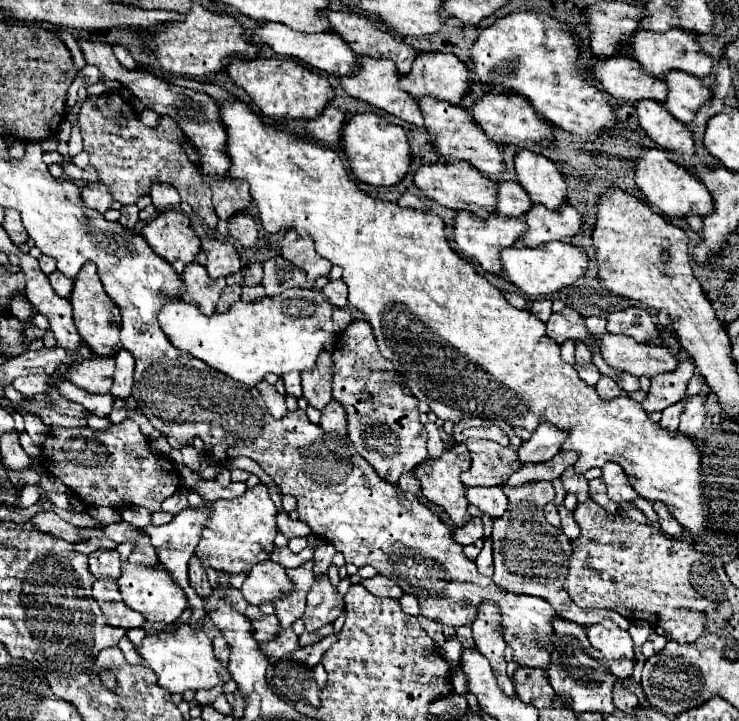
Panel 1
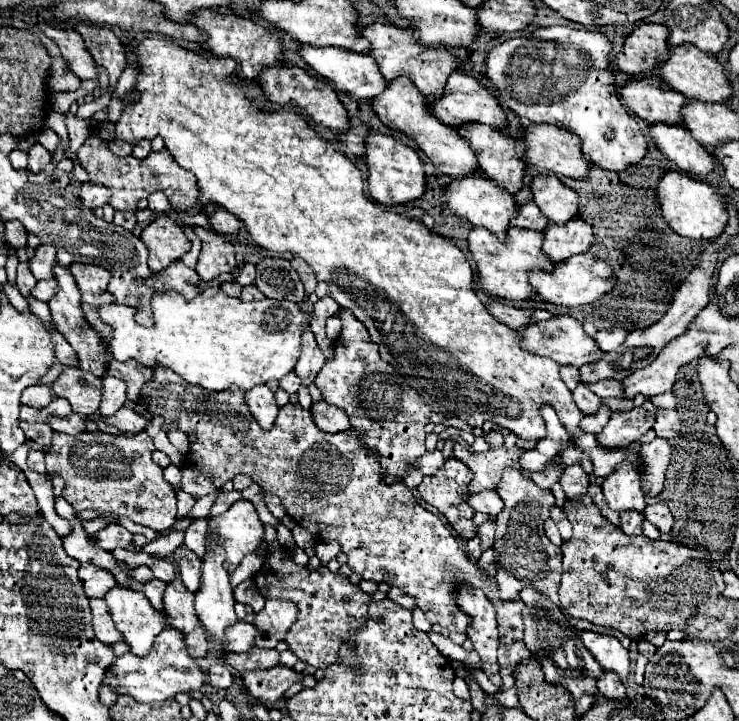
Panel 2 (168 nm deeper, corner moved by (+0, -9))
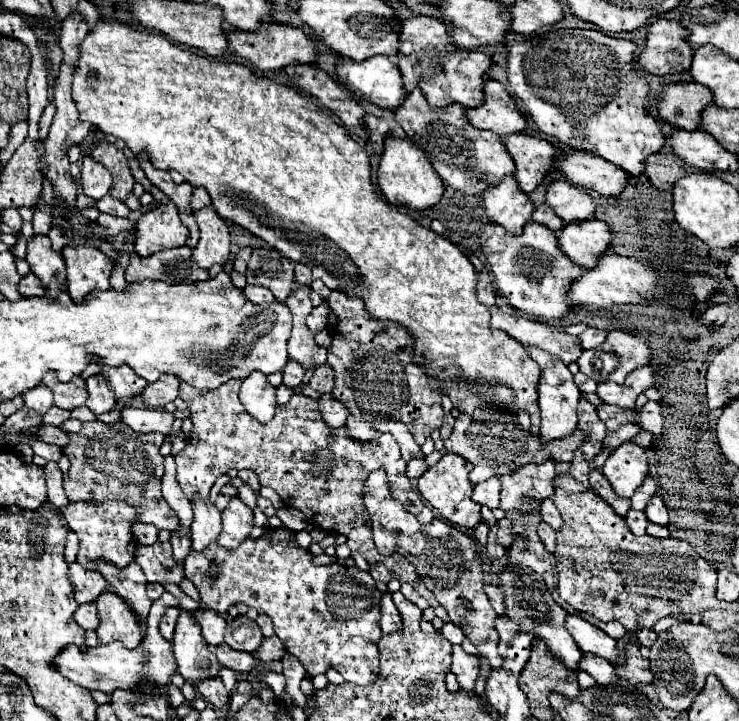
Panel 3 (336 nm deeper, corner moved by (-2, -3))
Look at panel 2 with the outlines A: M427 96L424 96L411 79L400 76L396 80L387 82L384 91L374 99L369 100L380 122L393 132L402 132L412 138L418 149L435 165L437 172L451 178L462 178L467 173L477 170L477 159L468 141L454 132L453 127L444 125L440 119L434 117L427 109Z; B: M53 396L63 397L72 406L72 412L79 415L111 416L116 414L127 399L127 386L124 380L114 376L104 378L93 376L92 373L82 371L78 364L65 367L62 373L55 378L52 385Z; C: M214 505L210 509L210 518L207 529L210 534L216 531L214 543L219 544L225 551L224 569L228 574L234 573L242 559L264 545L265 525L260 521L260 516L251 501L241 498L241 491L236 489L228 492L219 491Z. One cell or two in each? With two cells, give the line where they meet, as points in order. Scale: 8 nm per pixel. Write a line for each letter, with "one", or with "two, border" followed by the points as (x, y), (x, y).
A: one
B: two, border (102, 378), (102, 393), (97, 408), (97, 415)
C: two, border (240, 499), (224, 512), (210, 517)

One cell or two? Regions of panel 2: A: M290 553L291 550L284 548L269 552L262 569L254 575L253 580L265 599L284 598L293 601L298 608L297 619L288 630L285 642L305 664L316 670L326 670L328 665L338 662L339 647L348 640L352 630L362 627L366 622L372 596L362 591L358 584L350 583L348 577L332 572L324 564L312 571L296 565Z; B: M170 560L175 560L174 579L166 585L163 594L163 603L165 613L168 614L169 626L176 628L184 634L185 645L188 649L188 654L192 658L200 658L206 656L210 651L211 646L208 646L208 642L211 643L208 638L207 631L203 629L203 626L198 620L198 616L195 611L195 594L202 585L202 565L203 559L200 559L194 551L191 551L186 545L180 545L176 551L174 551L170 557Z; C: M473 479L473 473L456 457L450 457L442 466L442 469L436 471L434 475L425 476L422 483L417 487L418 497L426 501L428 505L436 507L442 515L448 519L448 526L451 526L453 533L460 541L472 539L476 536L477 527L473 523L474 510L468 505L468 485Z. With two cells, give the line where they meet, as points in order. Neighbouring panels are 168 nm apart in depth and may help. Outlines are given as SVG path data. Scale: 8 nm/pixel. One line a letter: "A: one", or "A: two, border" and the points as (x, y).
A: one
B: two, border (176, 567), (184, 586), (195, 593)
C: one

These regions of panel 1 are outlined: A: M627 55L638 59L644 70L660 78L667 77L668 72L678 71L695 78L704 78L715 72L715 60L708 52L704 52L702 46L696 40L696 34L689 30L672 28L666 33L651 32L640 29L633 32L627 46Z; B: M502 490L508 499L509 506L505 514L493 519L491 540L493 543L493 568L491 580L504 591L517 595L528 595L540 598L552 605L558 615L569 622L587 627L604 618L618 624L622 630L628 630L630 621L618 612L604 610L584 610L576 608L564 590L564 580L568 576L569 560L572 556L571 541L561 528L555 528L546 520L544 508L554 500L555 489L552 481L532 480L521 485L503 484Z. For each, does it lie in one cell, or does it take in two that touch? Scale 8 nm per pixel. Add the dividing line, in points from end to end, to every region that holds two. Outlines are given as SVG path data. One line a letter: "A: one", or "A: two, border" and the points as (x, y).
A: one
B: one

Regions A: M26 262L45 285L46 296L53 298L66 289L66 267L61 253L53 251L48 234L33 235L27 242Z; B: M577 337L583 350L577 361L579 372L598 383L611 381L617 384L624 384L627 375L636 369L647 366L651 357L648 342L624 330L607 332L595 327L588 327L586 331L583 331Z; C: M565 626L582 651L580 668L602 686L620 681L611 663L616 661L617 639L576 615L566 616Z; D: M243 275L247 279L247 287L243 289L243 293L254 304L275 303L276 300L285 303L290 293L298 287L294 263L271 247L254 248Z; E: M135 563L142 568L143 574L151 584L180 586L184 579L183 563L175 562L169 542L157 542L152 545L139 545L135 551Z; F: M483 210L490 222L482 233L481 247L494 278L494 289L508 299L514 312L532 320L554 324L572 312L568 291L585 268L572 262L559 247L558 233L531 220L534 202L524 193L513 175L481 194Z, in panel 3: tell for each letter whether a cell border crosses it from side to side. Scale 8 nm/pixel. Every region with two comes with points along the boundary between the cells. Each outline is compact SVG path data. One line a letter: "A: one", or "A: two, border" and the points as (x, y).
A: one
B: two, border (608, 332), (599, 346), (583, 350)
C: two, border (583, 654), (586, 652), (596, 654), (610, 662)
D: two, border (247, 284), (265, 286), (277, 299)
E: one
F: two, border (530, 219), (522, 227), (522, 231), (517, 234), (506, 230), (499, 224), (491, 223)

